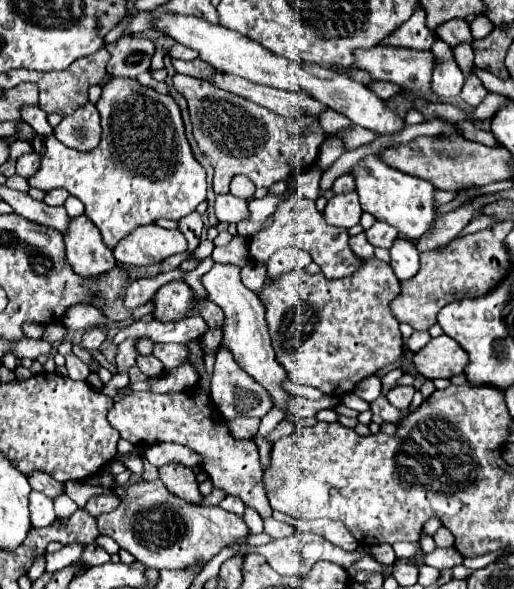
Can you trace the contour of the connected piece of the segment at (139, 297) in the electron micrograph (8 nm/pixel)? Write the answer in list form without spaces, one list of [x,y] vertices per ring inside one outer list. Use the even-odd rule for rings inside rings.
[[[174,269],[174,271],[164,273],[164,275],[158,275],[158,277],[142,277],[142,279],[136,279],[136,281],[130,283],[130,287],[126,291],[124,305],[132,311],[132,309],[144,305],[146,301],[150,301],[164,283],[174,281],[174,279],[182,279],[182,277],[184,277],[184,271]]]

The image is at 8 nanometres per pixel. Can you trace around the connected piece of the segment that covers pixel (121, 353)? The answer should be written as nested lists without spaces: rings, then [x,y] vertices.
[[[126,339],[118,345],[118,353],[116,353],[116,367],[118,367],[118,373],[122,371],[128,371],[134,363],[136,363],[136,357],[138,357],[138,349],[136,349],[136,339]]]

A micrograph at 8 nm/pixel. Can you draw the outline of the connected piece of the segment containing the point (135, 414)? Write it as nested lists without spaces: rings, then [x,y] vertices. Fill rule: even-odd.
[[[200,389],[164,395],[150,391],[129,392],[110,407],[108,421],[120,433],[120,437],[132,445],[172,441],[200,453],[204,459],[202,469],[208,473],[214,489],[222,489],[226,495],[242,499],[242,503],[256,509],[262,519],[270,517],[272,507],[266,499],[266,493],[262,491],[262,465],[256,443],[251,439],[232,439],[224,423],[216,423],[212,417],[204,415],[204,409],[208,407],[212,407],[212,399]]]

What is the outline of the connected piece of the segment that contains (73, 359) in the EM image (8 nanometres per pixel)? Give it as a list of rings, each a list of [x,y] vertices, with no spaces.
[[[66,355],[66,369],[68,369],[68,377],[76,379],[76,381],[86,381],[90,375],[90,369],[84,361],[80,361],[76,355]]]

